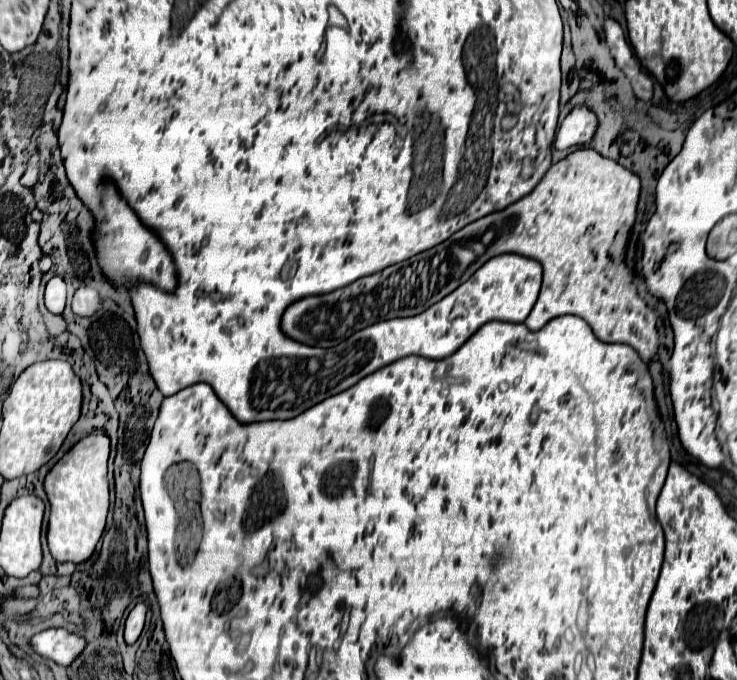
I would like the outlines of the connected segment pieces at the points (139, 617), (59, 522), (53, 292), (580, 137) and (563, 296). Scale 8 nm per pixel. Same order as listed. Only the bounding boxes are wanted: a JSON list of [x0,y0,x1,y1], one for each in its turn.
[[124,603,148,643],[44,435,110,563],[44,277,66,313],[554,107,598,149],[282,149,658,363]]

